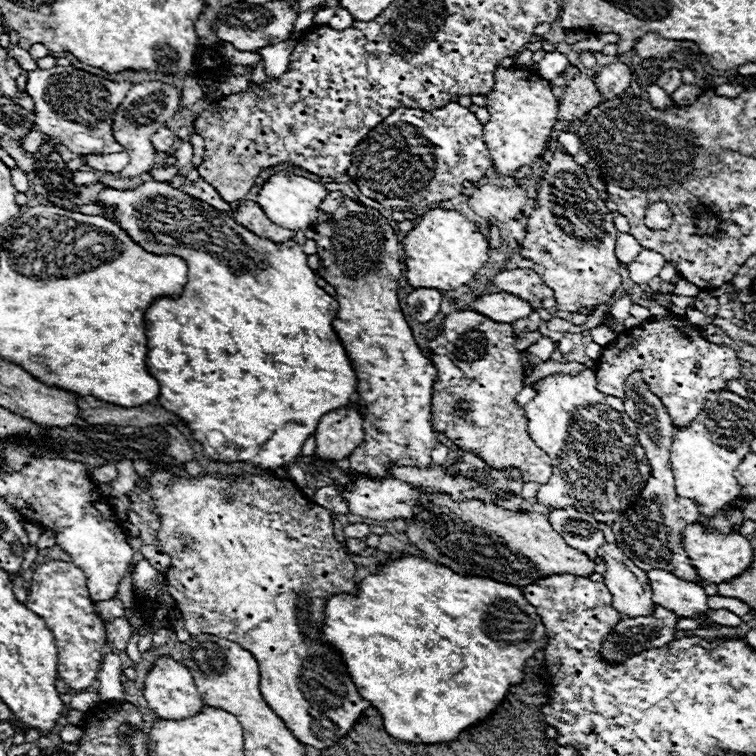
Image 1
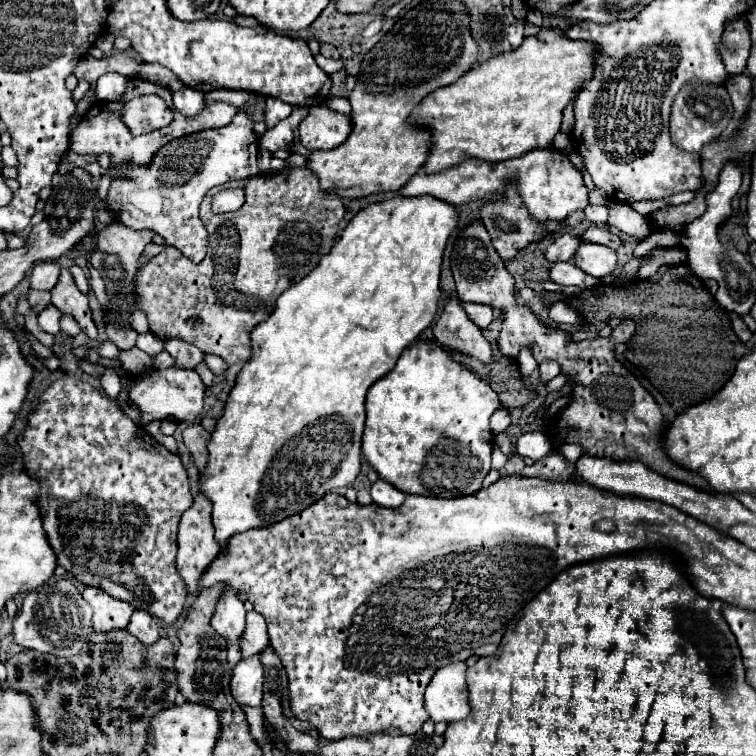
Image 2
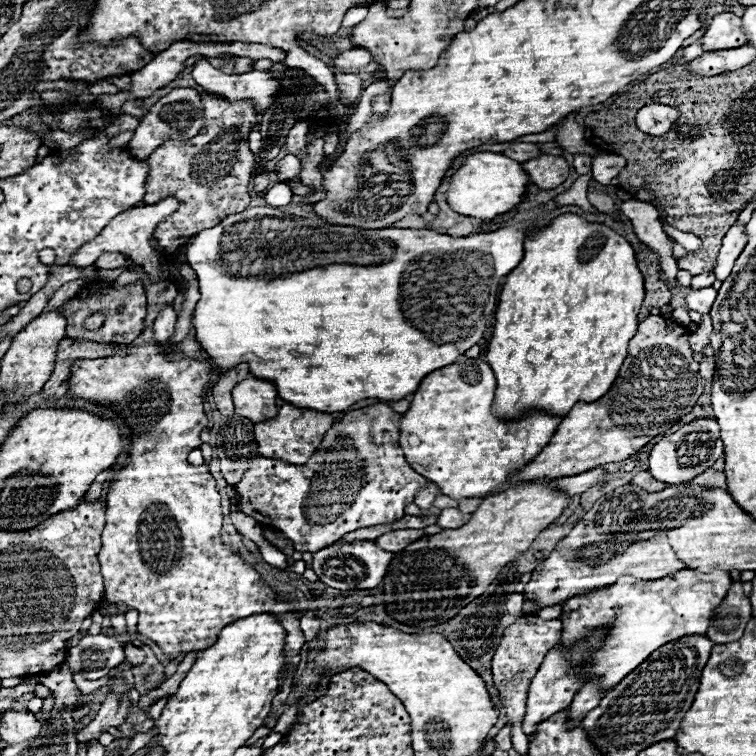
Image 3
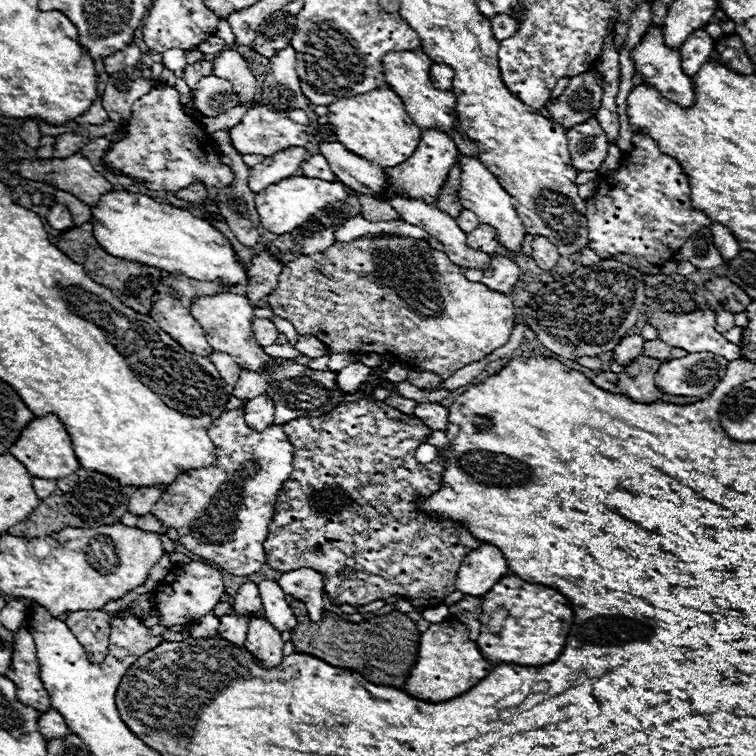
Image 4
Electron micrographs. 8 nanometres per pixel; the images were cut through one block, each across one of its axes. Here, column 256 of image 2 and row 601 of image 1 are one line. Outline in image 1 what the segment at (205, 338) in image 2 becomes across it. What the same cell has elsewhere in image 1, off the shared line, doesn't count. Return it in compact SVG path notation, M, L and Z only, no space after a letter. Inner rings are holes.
M160 466L146 476L146 488L160 524L156 542L172 558L164 578L184 614L184 628L190 634L216 634L244 646L260 666L260 690L266 704L304 746L330 748L370 708L358 694L340 654L318 640L328 594L356 594L356 566L352 554L334 536L332 514L308 500L290 478L276 478L270 470L234 476L176 476Z

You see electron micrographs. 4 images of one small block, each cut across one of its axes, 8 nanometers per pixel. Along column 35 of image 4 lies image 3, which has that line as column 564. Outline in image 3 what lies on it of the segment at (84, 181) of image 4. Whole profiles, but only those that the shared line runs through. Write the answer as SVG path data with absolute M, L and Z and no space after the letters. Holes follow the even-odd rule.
M538 156L522 164L532 182L542 190L552 190L568 178L568 164L560 156Z

